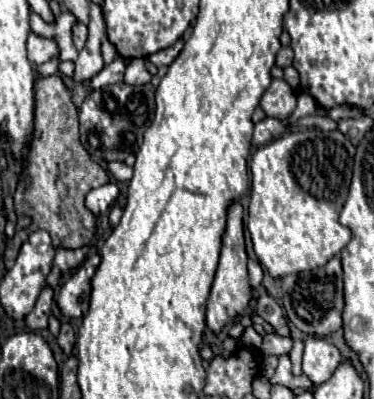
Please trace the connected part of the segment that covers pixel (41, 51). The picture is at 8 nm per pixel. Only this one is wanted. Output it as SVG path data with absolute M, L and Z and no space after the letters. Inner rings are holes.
M27 40L27 50L29 50L29 62L31 64L45 64L51 58L55 58L59 54L57 44L53 40Z

